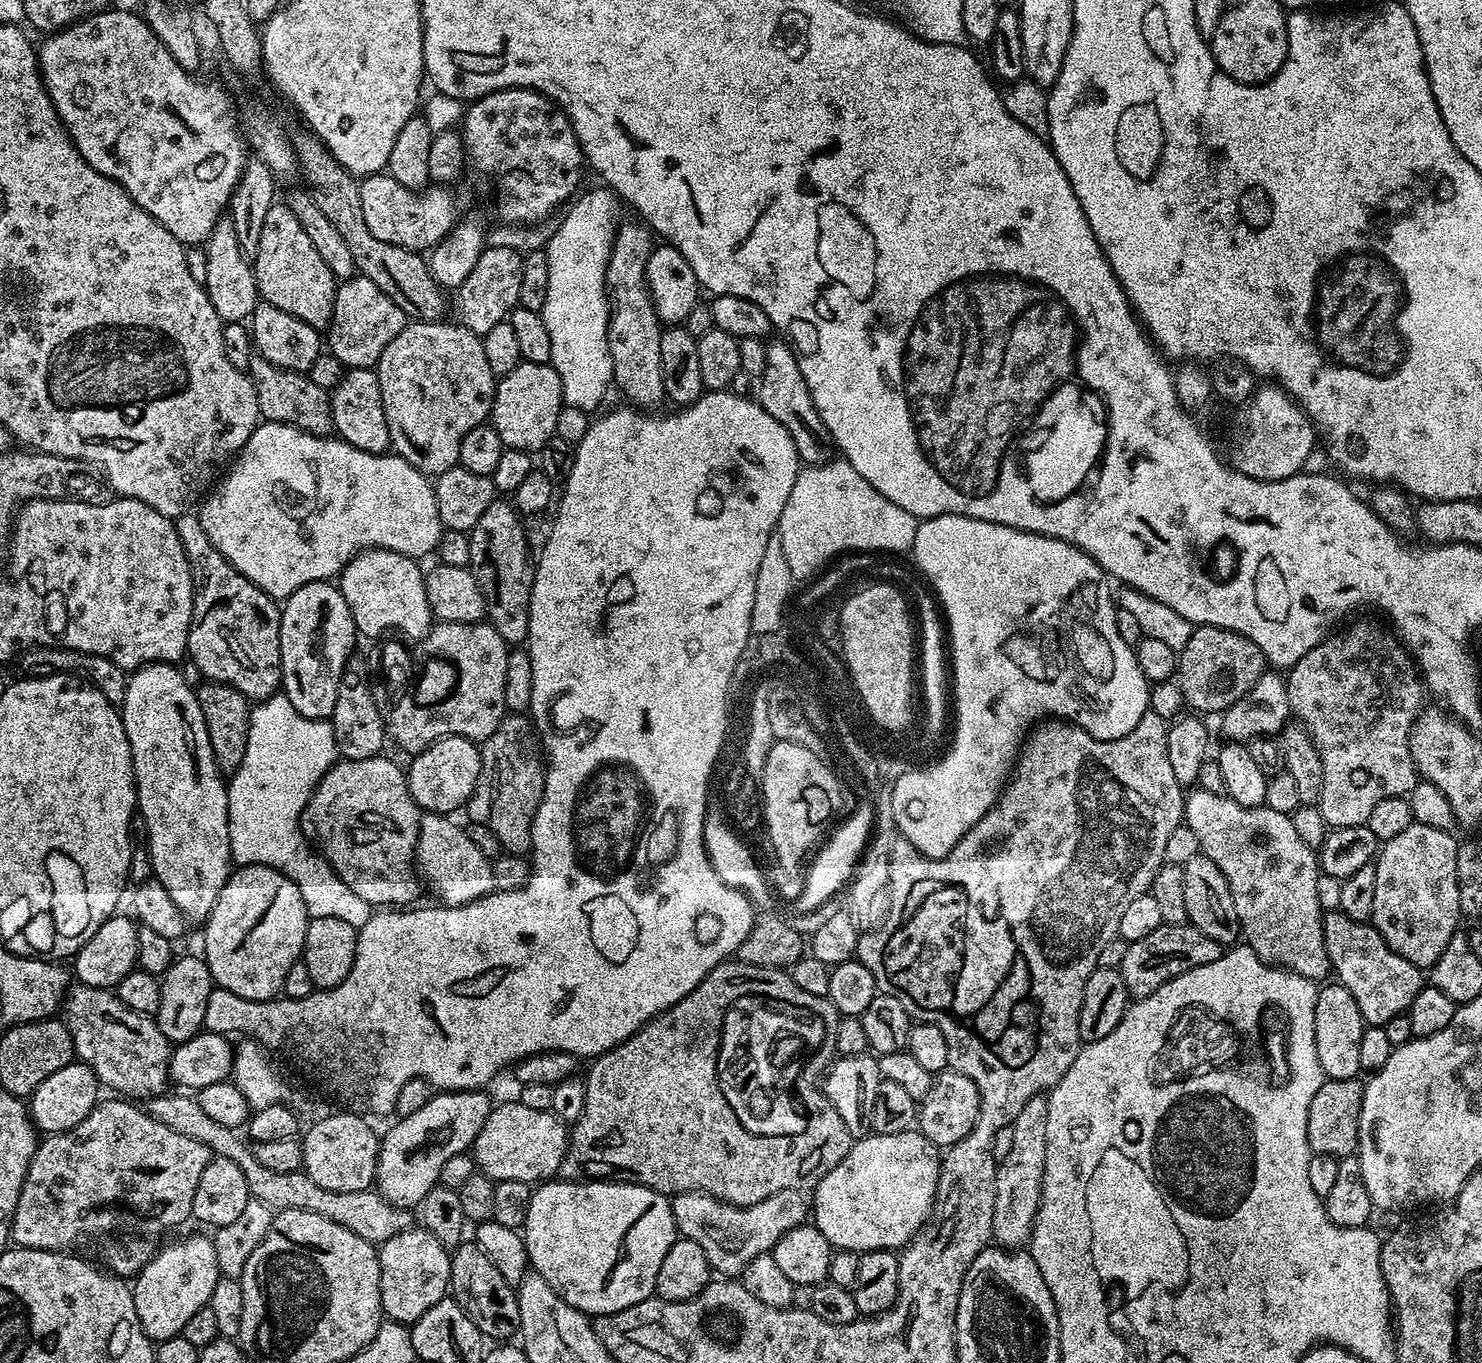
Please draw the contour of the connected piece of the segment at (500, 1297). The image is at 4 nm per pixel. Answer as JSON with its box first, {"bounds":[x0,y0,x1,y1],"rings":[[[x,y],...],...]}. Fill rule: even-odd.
{"bounds":[450,1242,520,1342],"rings":[[[461,1242],[451,1253],[450,1296],[462,1306],[462,1310],[478,1326],[480,1335],[492,1342],[504,1342],[507,1336],[515,1337],[520,1327],[516,1288],[507,1284],[490,1258],[475,1242]]]}

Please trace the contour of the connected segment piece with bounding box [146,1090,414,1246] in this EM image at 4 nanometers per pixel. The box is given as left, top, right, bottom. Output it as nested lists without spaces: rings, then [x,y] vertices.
[[[167,1090],[160,1096],[149,1096],[146,1101],[146,1111],[149,1116],[153,1116],[162,1126],[170,1126],[174,1134],[186,1134],[186,1138],[194,1138],[194,1142],[202,1142],[202,1146],[210,1149],[213,1156],[225,1156],[230,1158],[230,1162],[235,1162],[242,1170],[246,1178],[249,1197],[260,1199],[266,1206],[276,1212],[285,1212],[286,1210],[306,1210],[310,1214],[322,1214],[322,1218],[330,1218],[330,1222],[338,1222],[338,1226],[346,1226],[350,1234],[358,1234],[358,1238],[366,1238],[366,1242],[377,1246],[385,1244],[394,1234],[402,1234],[405,1230],[413,1227],[414,1216],[407,1208],[394,1206],[386,1197],[372,1188],[366,1190],[350,1190],[349,1192],[339,1192],[338,1190],[326,1190],[326,1186],[318,1186],[314,1178],[303,1170],[298,1172],[287,1172],[282,1174],[278,1170],[269,1170],[267,1166],[262,1166],[258,1158],[254,1158],[251,1147],[243,1139],[239,1140],[237,1133],[230,1126],[222,1126],[215,1118],[210,1118],[203,1112],[202,1106],[198,1106],[195,1095],[189,1094],[184,1090]]]

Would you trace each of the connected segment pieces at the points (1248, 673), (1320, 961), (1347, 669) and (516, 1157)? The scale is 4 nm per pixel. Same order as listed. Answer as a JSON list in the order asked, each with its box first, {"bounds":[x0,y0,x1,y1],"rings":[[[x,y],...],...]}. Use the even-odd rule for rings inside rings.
[{"bounds":[1178,625,1267,714],"rings":[[[1199,625],[1178,653],[1178,683],[1184,703],[1200,714],[1222,714],[1256,685],[1267,666],[1264,652],[1252,639],[1229,628]]]},{"bounds":[1183,787,1330,981],"rings":[[[1197,787],[1195,790],[1189,791],[1184,797],[1183,823],[1187,824],[1190,830],[1194,830],[1198,834],[1201,853],[1208,856],[1210,862],[1214,862],[1218,866],[1218,870],[1222,870],[1222,874],[1230,886],[1230,894],[1234,898],[1234,910],[1238,910],[1243,939],[1246,941],[1247,947],[1252,949],[1252,953],[1260,957],[1266,964],[1278,968],[1286,968],[1288,971],[1298,974],[1307,980],[1323,981],[1325,979],[1323,976],[1326,974],[1329,975],[1330,965],[1328,963],[1326,942],[1324,941],[1323,934],[1324,912],[1322,911],[1322,907],[1320,908],[1320,880],[1322,881],[1322,873],[1318,863],[1317,853],[1310,846],[1306,846],[1306,842],[1302,842],[1302,837],[1299,836],[1298,830],[1294,830],[1294,822],[1291,816],[1282,814],[1278,810],[1267,806],[1247,808],[1238,802],[1234,802],[1227,794],[1222,796],[1210,794],[1206,790]]]},{"bounds":[1286,620,1426,829],"rings":[[[1356,620],[1345,632],[1337,631],[1335,634],[1329,635],[1328,639],[1323,640],[1318,646],[1314,646],[1314,650],[1307,652],[1307,654],[1290,669],[1286,676],[1292,716],[1295,717],[1299,723],[1303,724],[1304,729],[1311,734],[1312,741],[1316,744],[1318,754],[1322,758],[1324,786],[1320,791],[1318,807],[1322,818],[1326,818],[1329,829],[1367,824],[1370,813],[1374,811],[1374,805],[1376,805],[1377,802],[1382,802],[1382,798],[1408,796],[1418,781],[1416,763],[1412,761],[1408,739],[1412,733],[1412,727],[1414,726],[1416,717],[1420,715],[1422,705],[1425,703],[1423,700],[1424,696],[1426,697],[1426,689],[1422,683],[1421,677],[1418,675],[1418,669],[1407,647],[1405,647],[1387,627],[1385,628],[1386,629],[1380,624],[1375,624],[1372,620]]]},{"bounds":[474,1104,570,1185],"rings":[[[499,1104],[486,1118],[474,1145],[476,1167],[492,1181],[517,1180],[535,1185],[559,1173],[570,1132],[550,1110],[539,1112],[528,1104]]]}]

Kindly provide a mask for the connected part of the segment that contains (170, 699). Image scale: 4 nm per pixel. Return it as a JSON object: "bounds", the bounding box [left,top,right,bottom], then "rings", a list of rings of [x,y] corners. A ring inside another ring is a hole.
{"bounds":[122,664,234,925],"rings":[[[145,664],[128,676],[122,719],[132,751],[138,816],[144,819],[144,828],[148,831],[148,852],[152,855],[155,879],[166,886],[166,894],[174,898],[189,925],[203,925],[214,910],[214,902],[218,902],[218,894],[222,894],[222,886],[233,871],[234,861],[228,825],[228,784],[216,764],[193,685],[183,680],[179,667]]]}

